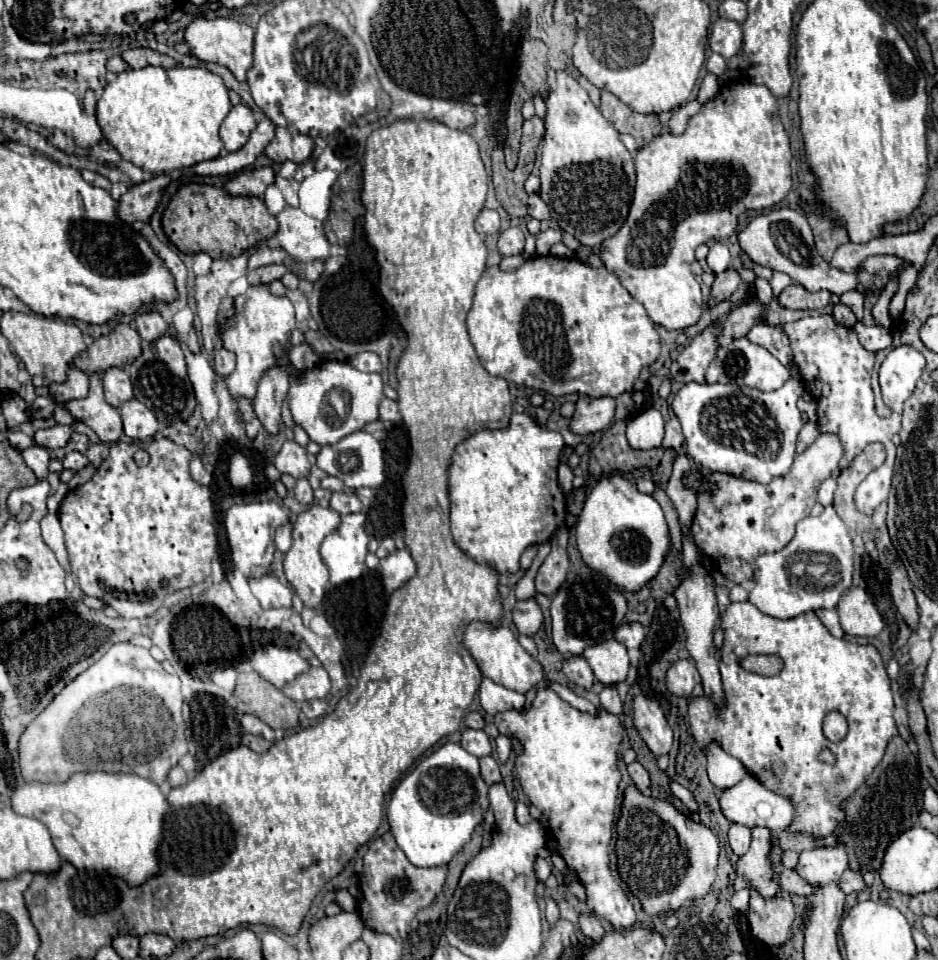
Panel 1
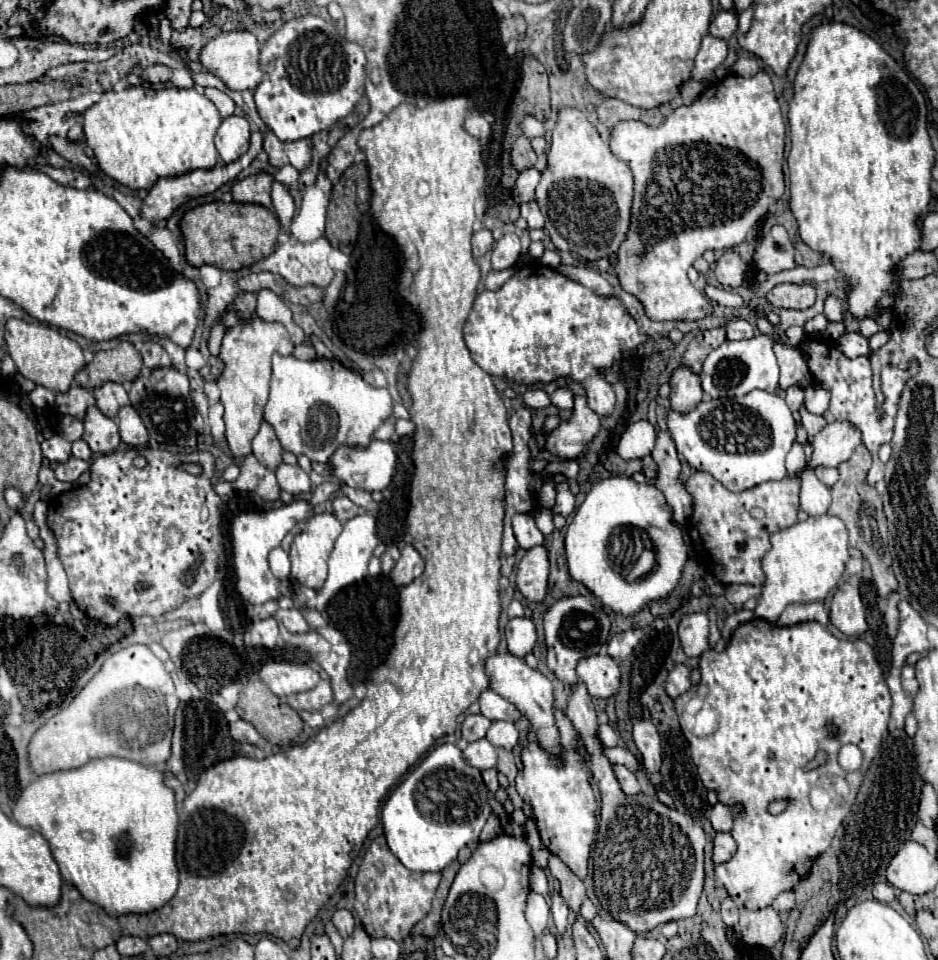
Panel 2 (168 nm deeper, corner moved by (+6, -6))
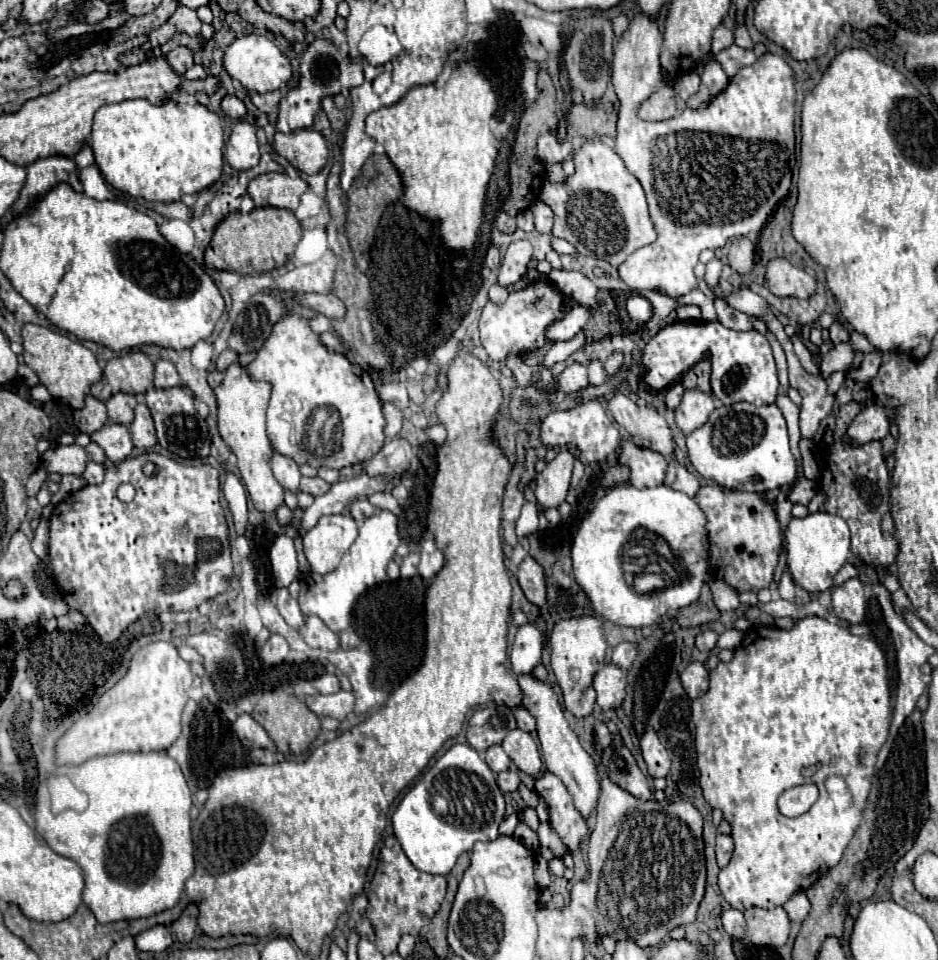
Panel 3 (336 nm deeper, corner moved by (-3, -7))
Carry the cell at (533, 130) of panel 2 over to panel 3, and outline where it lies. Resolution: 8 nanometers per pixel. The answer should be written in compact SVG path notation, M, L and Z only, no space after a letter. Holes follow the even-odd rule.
M543 134L539 138L537 144L537 152L539 152L539 160L543 164L555 164L555 162L563 162L569 152L567 152L567 142L559 142L555 134Z

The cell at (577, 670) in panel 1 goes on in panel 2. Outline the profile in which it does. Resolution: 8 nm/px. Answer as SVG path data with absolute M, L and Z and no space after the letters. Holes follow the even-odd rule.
M582 681L570 685L566 715L580 731L590 753L590 769L602 793L600 829L594 853L594 887L604 911L626 923L636 933L648 933L654 927L686 919L696 913L704 887L704 829L692 817L662 805L656 797L628 797L618 785L610 761L602 755L596 741L596 711L592 697Z

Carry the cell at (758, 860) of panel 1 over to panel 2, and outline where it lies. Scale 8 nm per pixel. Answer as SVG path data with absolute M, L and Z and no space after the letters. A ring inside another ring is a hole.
M764 619L742 623L732 633L732 639L724 651L716 653L708 649L702 653L700 673L700 683L676 699L678 711L682 711L684 703L688 703L694 695L706 699L699 704L701 710L698 710L698 715L687 718L690 720L678 715L684 729L682 733L690 743L692 761L696 763L704 785L708 789L716 789L722 803L746 805L746 813L734 821L732 829L738 851L730 861L716 867L716 883L726 887L728 895L740 907L762 909L772 905L782 891L792 891L798 881L806 877L814 859L830 847L836 829L856 799L862 775L868 771L882 745L882 739L888 735L892 705L890 691L883 670L874 659L874 649L866 641L836 639L818 621L796 623L790 627L778 627ZM830 723L838 729L836 737L826 735ZM846 743L858 745L864 755L862 767L852 773L844 771L836 759L840 747ZM816 751L826 751L828 761L816 771L806 771L804 767L814 759ZM772 801L788 801L788 807L780 815L770 815L766 807Z

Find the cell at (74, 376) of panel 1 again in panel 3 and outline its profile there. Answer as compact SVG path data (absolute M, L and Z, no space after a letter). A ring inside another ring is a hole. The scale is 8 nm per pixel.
M91 394L85 398L85 408L75 412L75 424L81 432L85 434L93 434L97 430L101 430L101 426L107 422L107 408L103 402L99 402L97 398L93 398Z

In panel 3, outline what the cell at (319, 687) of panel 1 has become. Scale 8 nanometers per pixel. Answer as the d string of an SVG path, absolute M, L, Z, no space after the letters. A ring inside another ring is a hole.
M339 690L335 694L327 694L327 696L307 696L305 704L317 716L331 716L337 720L345 720L345 716L353 712L355 696L347 690Z

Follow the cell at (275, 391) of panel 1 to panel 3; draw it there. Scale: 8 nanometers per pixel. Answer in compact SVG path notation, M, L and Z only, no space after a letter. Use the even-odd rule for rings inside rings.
M275 454L271 468L273 468L273 474L275 474L277 482L283 486L283 490L299 494L301 472L299 472L299 466L291 458L283 458L281 454Z

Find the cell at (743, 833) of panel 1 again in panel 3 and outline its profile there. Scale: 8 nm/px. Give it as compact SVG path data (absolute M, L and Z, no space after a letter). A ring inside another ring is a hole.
M717 834L717 844L715 844L715 852L717 852L717 866L723 868L729 864L731 854L733 854L733 842L729 836L725 834Z

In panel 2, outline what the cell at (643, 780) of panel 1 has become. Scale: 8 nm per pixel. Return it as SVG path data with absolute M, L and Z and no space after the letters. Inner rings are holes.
M616 765L616 767L614 767L614 773L616 773L616 777L618 777L618 781L620 781L620 787L622 787L622 791L624 791L626 795L638 795L638 793L640 793L638 779L636 779L636 775L634 775L632 771L628 771L628 769L622 767L622 765Z

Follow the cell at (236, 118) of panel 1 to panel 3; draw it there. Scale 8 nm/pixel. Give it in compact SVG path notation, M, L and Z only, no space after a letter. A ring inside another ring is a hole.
M263 113L254 122L241 120L233 126L229 142L225 146L225 160L229 162L231 168L249 170L259 164L259 144L257 144L255 130L268 123L267 114Z

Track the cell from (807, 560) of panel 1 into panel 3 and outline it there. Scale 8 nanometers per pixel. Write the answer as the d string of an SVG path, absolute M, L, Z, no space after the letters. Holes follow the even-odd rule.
M815 512L805 518L793 518L787 526L787 564L795 582L807 592L823 592L833 586L833 576L849 558L849 526L843 518Z

